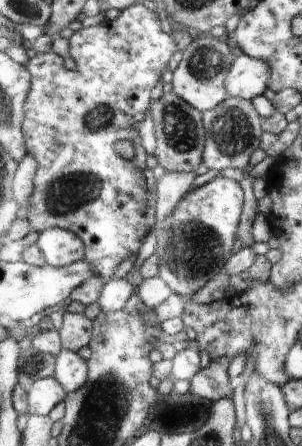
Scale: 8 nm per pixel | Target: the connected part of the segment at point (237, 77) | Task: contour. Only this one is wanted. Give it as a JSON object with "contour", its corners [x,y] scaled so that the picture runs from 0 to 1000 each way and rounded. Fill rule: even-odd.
{"contour":[[[791,114],[778,139],[752,161],[752,213],[838,224],[887,200],[887,182],[894,182],[894,146]]]}

